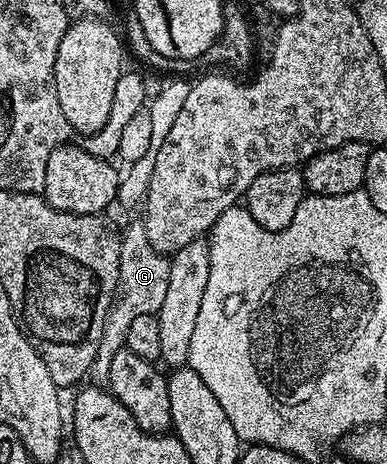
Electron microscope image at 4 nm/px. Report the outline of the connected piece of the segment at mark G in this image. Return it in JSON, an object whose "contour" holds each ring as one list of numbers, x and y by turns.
{"contour":[[136,219,136,222,128,230,123,230,120,238,120,283,112,307,108,310,102,339,98,343,98,355,94,355,90,374,93,382,107,382,110,359,114,359,114,355,119,349,125,348,124,340,126,331,130,331,130,322,138,315,156,314,162,307,169,284,169,258,163,253,154,251,154,247,150,247,150,239,146,239,146,227,143,220]]}

